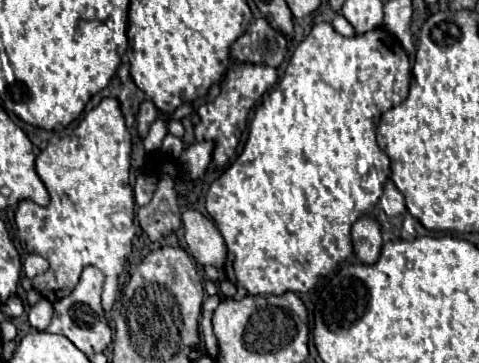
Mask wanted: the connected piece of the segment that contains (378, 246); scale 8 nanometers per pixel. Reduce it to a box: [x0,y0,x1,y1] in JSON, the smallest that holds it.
[352,216,382,264]

